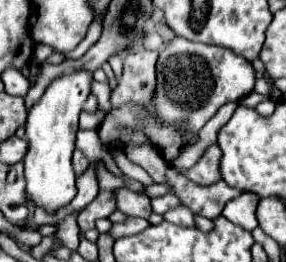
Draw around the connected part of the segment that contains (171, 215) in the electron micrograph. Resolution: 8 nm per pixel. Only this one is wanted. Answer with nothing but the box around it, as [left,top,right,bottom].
[163,205,195,227]

